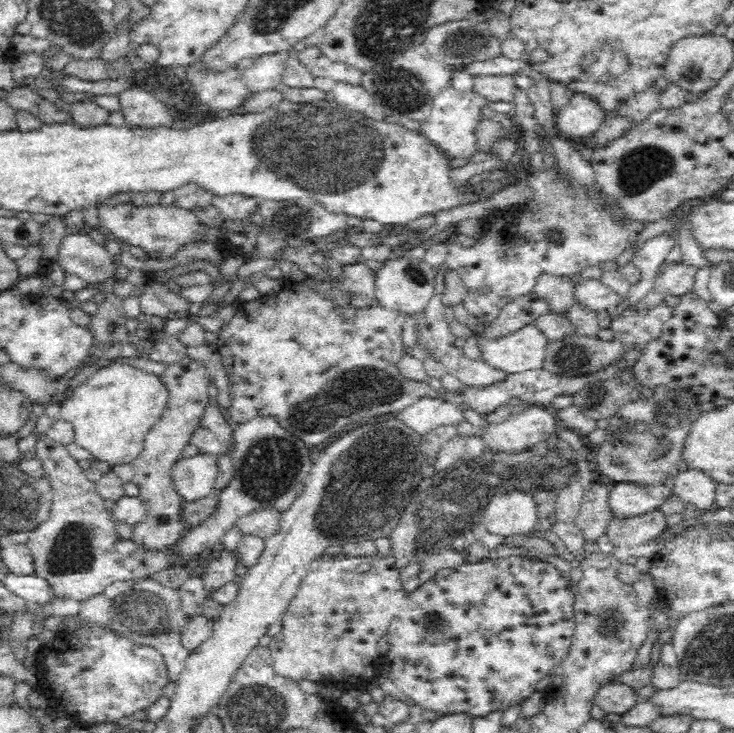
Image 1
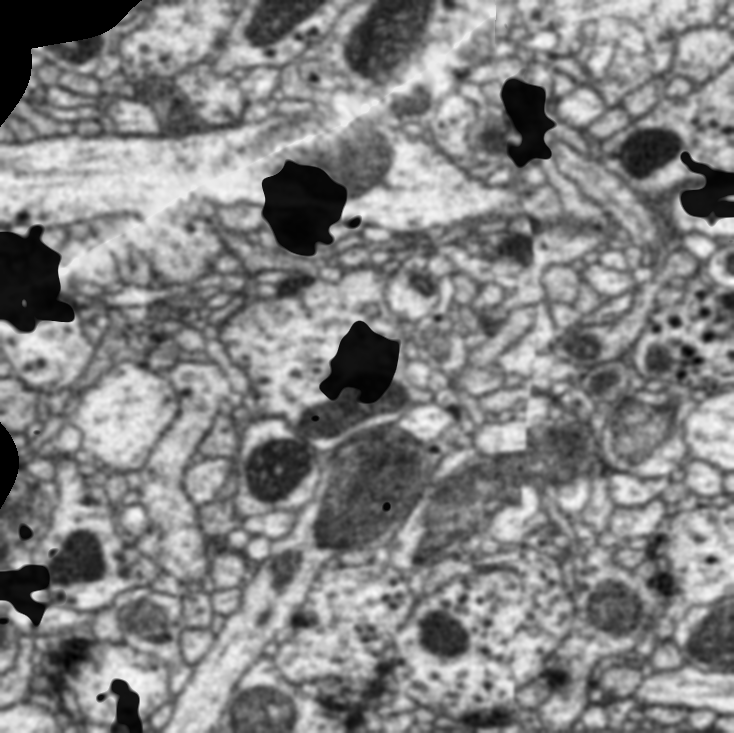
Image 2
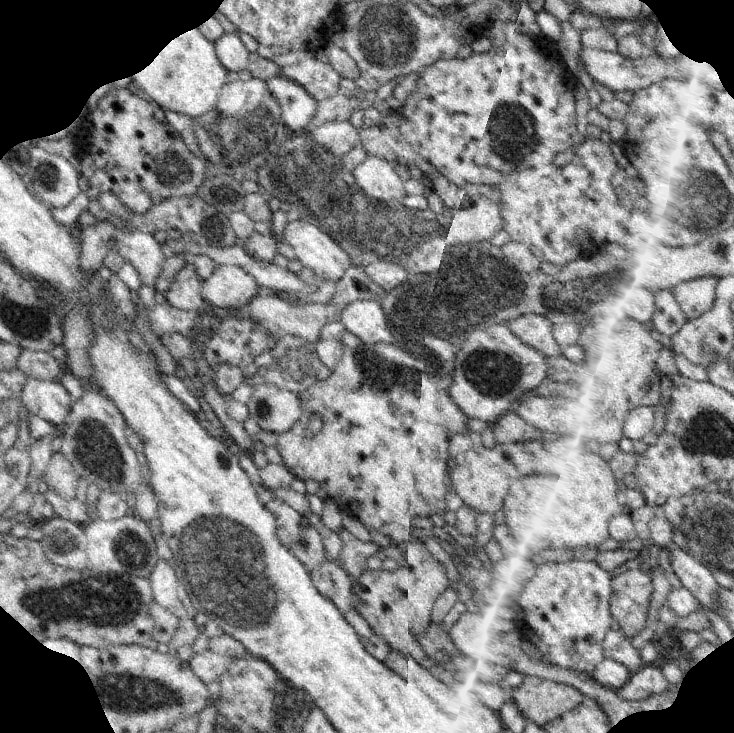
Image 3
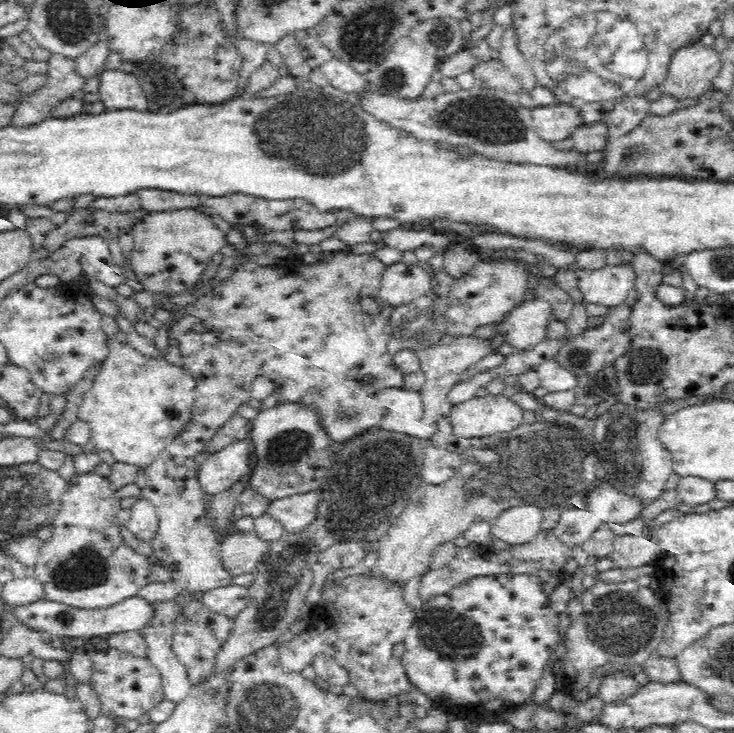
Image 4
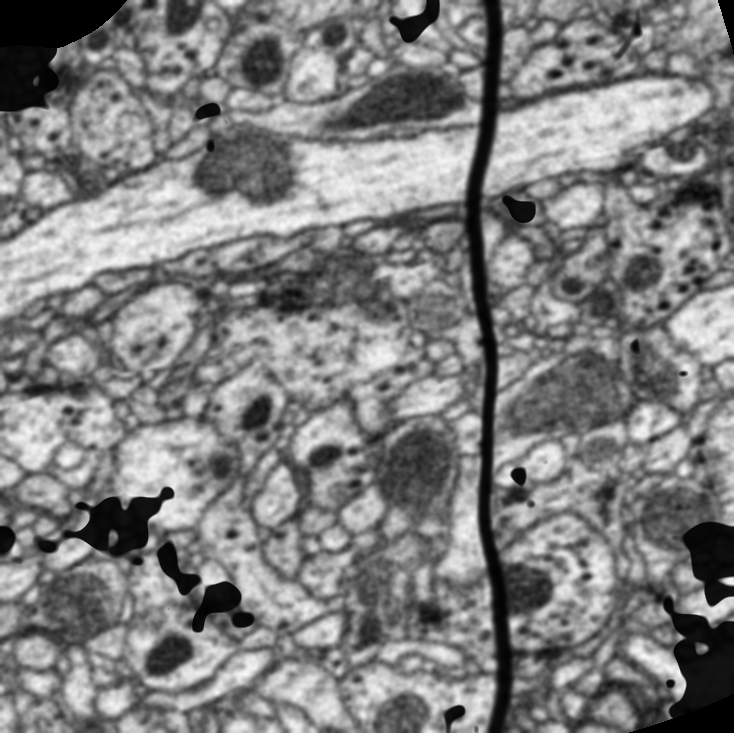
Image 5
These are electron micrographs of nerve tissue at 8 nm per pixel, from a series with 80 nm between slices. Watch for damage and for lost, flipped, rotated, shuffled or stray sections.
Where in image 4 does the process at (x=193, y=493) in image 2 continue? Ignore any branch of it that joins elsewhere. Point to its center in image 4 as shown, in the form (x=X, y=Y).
(x=223, y=470)

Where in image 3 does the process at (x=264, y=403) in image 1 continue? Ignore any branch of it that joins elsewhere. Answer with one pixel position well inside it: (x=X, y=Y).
(x=380, y=455)

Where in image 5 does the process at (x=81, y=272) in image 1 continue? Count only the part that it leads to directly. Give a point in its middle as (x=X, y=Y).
(x=72, y=353)

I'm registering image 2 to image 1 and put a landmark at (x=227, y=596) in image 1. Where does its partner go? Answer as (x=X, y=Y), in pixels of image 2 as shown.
(x=232, y=604)

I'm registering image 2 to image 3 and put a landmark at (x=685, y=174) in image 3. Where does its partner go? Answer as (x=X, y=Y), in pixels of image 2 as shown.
(x=286, y=724)

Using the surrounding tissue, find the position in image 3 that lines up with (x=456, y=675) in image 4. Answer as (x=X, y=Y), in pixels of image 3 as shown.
(x=538, y=99)

